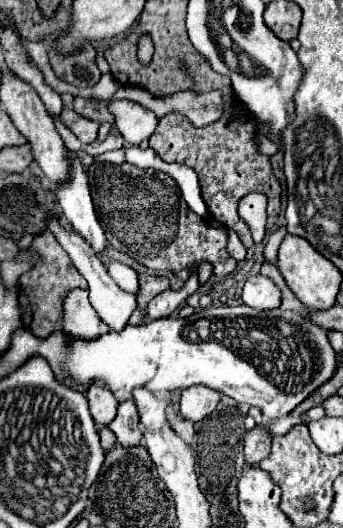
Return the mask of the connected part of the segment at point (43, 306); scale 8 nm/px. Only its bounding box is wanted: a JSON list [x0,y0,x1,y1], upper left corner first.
[17,231,87,339]

